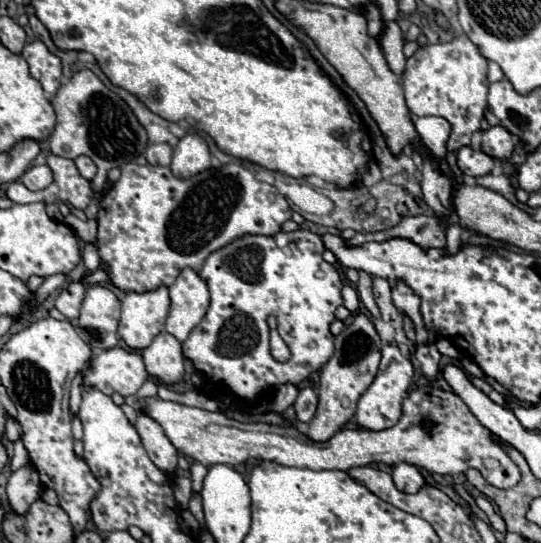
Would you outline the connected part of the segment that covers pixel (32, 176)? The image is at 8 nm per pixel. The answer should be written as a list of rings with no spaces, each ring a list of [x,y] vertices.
[[[46,164],[32,166],[22,174],[22,184],[30,190],[42,190],[52,182],[52,170]]]

